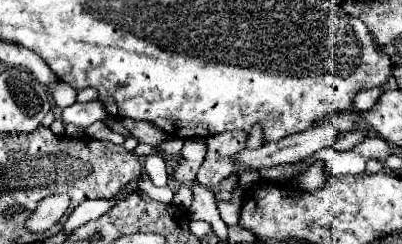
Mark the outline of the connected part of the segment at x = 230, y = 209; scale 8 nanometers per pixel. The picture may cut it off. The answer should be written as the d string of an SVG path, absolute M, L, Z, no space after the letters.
M218 202L218 210L220 210L222 220L224 220L228 226L236 226L236 224L238 224L240 206L236 206L236 204L232 204L232 202Z

